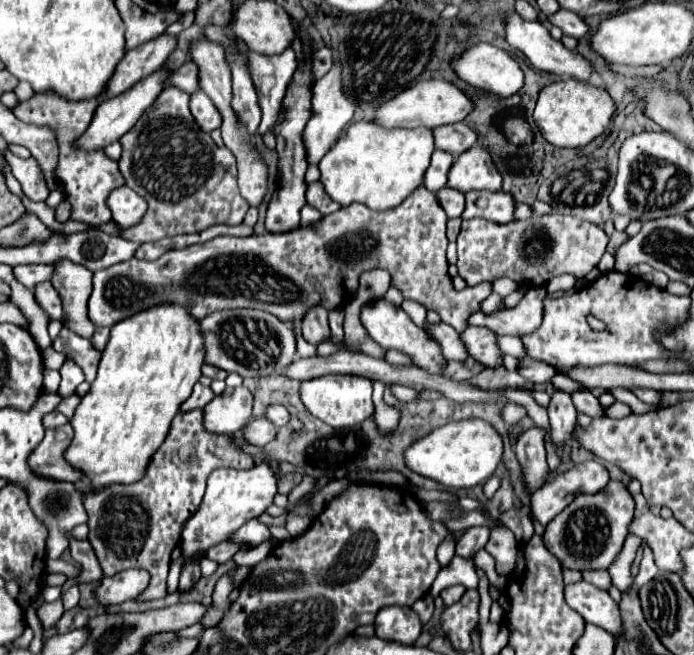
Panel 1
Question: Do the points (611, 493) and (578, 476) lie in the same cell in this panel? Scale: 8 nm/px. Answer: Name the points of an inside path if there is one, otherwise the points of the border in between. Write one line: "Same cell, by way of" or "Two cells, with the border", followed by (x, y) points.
Two cells, with the border (545, 527), (577, 495), (598, 493), (610, 480)

